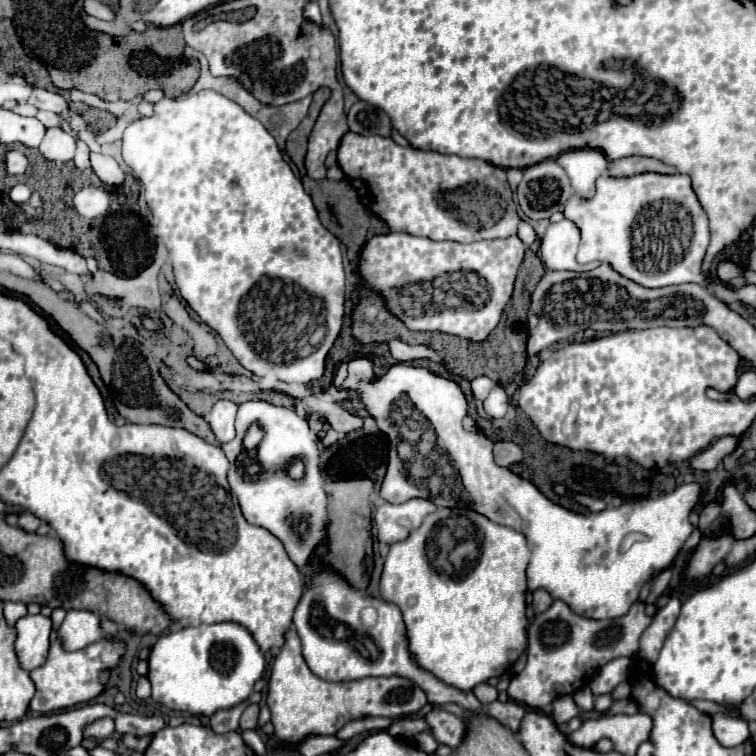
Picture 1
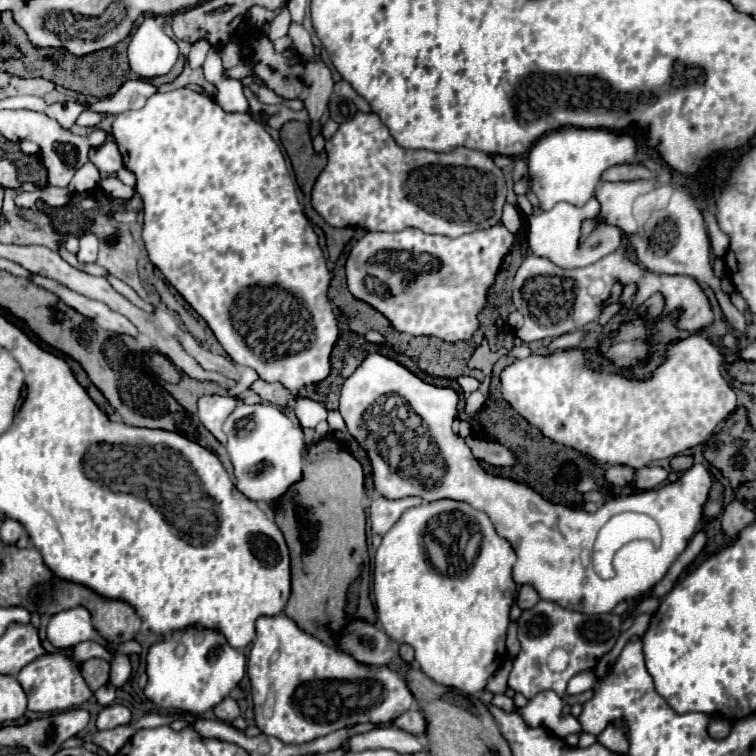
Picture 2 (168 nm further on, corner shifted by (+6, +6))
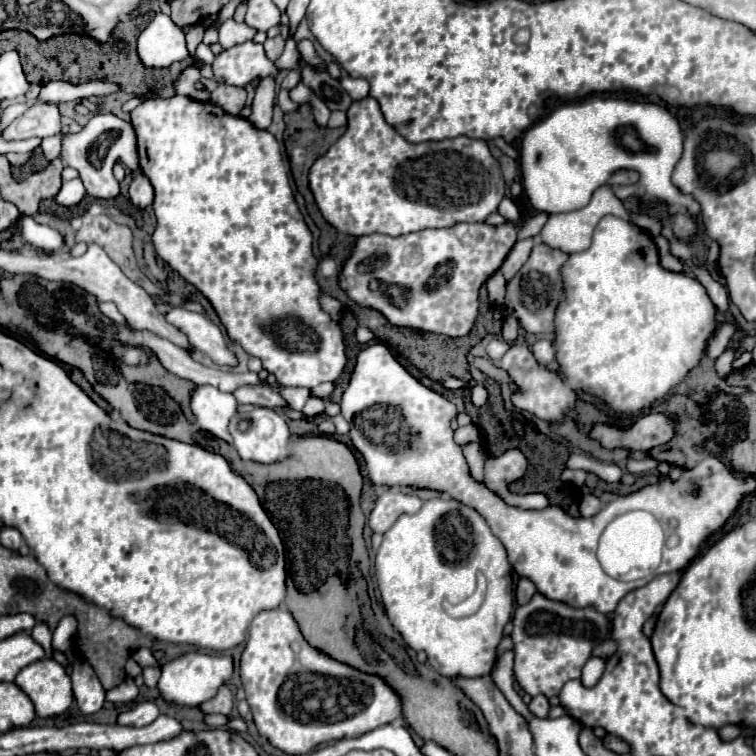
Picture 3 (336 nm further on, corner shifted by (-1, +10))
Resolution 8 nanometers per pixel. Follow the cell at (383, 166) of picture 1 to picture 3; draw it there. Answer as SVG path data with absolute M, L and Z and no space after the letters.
M373 97L355 101L347 111L347 131L319 157L309 171L309 187L321 215L337 227L339 233L353 233L357 237L371 233L385 233L391 237L407 235L427 227L453 227L457 223L481 223L497 211L505 199L505 179L499 161L491 155L489 145L481 139L455 137L443 141L409 143L385 119L379 103Z

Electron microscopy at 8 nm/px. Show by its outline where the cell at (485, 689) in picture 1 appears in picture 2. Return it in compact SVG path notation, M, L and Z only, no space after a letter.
M554 691L538 693L524 707L516 707L514 701L510 697L506 697L506 695L496 695L494 705L500 707L502 711L506 711L506 713L518 713L526 721L526 725L550 729L562 739L566 735L570 735L570 733L576 733L576 735L584 733L576 717L562 715L564 703Z

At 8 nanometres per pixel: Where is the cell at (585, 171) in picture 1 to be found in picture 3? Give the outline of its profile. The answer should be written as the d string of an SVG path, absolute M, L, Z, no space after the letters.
M589 97L581 103L555 105L539 123L529 127L521 141L519 163L525 193L531 205L543 213L581 209L613 171L633 169L641 175L639 195L681 207L697 217L701 205L671 181L681 155L683 133L667 107L631 99Z

